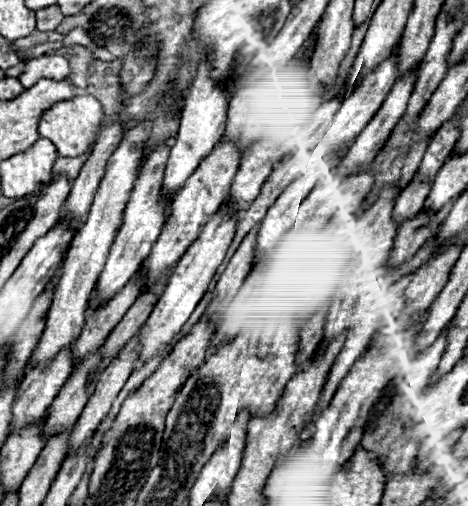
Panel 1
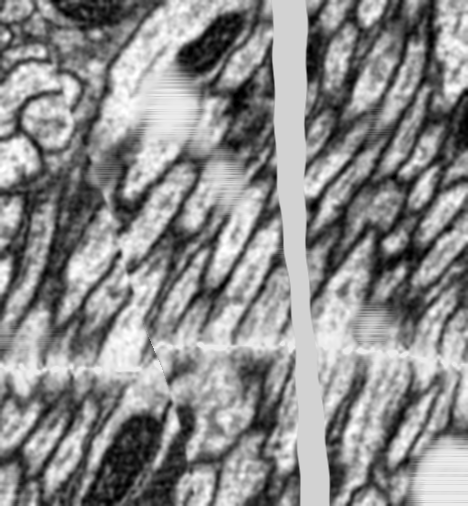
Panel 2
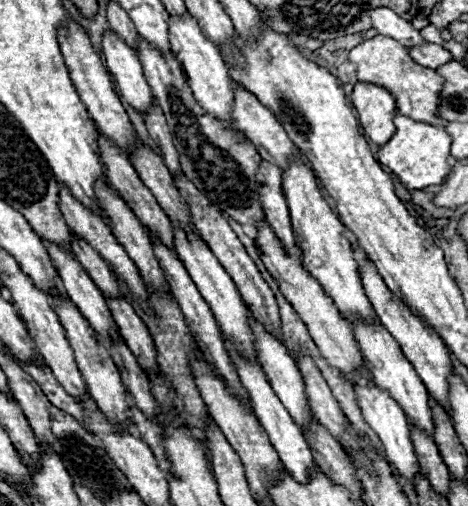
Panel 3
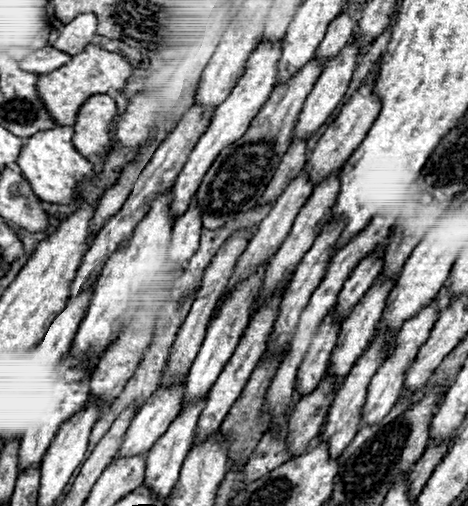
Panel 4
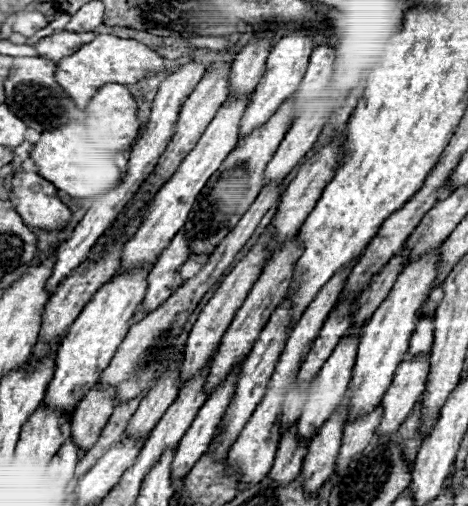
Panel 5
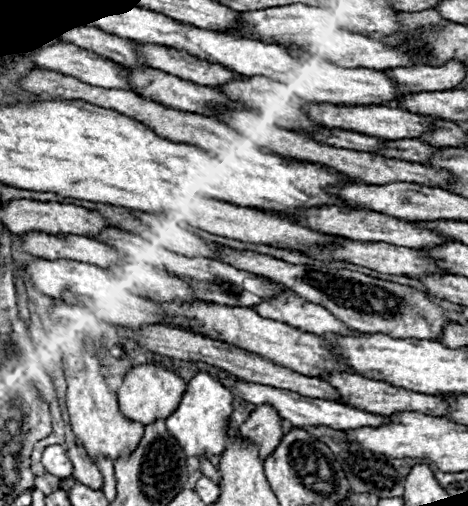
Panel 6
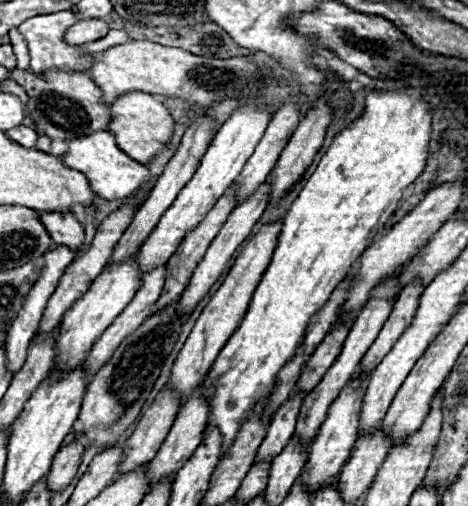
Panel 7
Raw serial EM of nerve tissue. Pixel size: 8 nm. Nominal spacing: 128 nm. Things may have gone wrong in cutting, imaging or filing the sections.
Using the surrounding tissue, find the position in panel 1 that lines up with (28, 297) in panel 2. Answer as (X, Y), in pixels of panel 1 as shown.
(49, 306)

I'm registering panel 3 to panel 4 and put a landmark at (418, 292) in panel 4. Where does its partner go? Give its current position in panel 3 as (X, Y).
(54, 302)

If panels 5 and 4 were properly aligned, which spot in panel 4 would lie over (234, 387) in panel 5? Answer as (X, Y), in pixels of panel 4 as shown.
(239, 377)

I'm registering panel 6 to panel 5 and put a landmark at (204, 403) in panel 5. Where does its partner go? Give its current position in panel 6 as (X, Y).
(391, 227)

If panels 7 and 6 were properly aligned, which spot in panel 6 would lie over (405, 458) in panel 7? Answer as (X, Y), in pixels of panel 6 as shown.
(378, 18)

